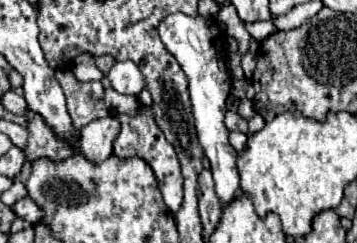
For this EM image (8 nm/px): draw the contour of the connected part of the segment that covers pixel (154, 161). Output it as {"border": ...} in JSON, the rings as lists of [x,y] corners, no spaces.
{"border":[[[140,107],[140,111],[138,111],[136,117],[120,115],[118,119],[122,123],[122,129],[120,129],[118,139],[114,141],[114,153],[118,157],[122,157],[122,159],[124,157],[134,157],[134,155],[136,157],[142,157],[154,169],[154,175],[160,181],[158,185],[160,185],[164,203],[168,205],[168,209],[172,213],[176,213],[180,209],[180,205],[182,205],[182,173],[180,173],[180,163],[178,163],[178,157],[176,157],[174,147],[166,141],[164,133],[156,125],[150,107]]]}

